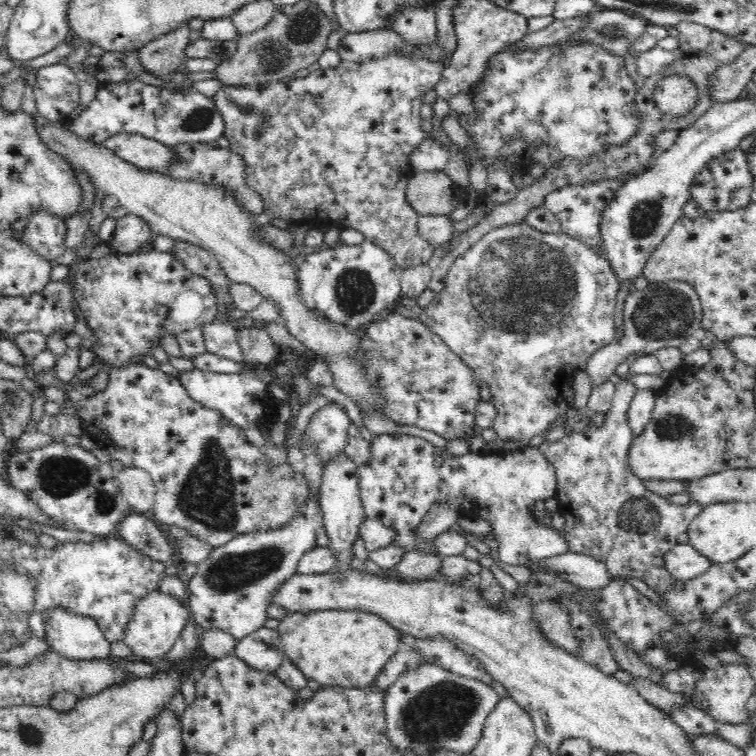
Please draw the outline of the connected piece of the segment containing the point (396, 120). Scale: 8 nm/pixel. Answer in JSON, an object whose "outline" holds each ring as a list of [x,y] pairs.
{"outline":[[[389,49],[381,57],[368,59],[367,61],[349,61],[341,60],[335,67],[318,68],[309,72],[304,78],[292,77],[288,84],[286,79],[277,80],[268,86],[260,85],[250,87],[222,87],[215,96],[216,107],[222,113],[226,123],[223,134],[229,140],[229,148],[243,160],[244,175],[246,186],[256,193],[263,202],[263,209],[270,218],[282,218],[290,224],[304,224],[323,231],[340,227],[341,229],[352,228],[364,234],[365,240],[383,248],[396,261],[398,266],[403,269],[414,268],[416,266],[427,265],[433,255],[433,246],[429,242],[422,240],[416,234],[416,221],[419,214],[406,200],[406,185],[412,178],[409,156],[412,150],[416,148],[428,135],[420,128],[420,107],[422,98],[428,90],[435,88],[438,81],[442,78],[442,72],[445,63],[436,62],[420,56],[412,55],[411,52],[396,51]]]}

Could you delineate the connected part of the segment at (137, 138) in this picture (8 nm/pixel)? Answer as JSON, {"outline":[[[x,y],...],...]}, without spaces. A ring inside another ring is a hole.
{"outline":[[[131,132],[111,134],[100,145],[142,170],[161,171],[173,163],[173,154],[168,145]]]}

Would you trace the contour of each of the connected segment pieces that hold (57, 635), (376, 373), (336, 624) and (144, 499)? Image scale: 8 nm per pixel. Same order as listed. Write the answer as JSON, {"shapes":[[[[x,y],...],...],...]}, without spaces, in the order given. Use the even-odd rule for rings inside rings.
{"shapes":[[[[62,607],[42,611],[45,639],[50,648],[70,659],[92,659],[111,653],[111,643],[89,616]]],[[[395,310],[384,312],[383,316],[363,329],[353,352],[353,360],[356,365],[360,365],[361,372],[364,372],[366,383],[372,385],[374,397],[380,399],[378,407],[384,419],[390,418],[400,425],[411,424],[432,431],[447,441],[472,438],[477,434],[475,410],[481,397],[480,386],[474,381],[472,370],[418,319],[407,318]]],[[[316,609],[311,611],[288,612],[282,620],[279,620],[279,625],[276,629],[279,632],[280,643],[282,643],[282,650],[284,650],[285,658],[291,660],[302,671],[302,674],[304,674],[306,678],[309,680],[316,680],[322,687],[334,685],[344,688],[358,688],[372,684],[373,680],[378,676],[378,673],[380,673],[380,670],[382,670],[384,664],[386,664],[386,661],[398,652],[399,642],[401,641],[401,633],[399,630],[396,630],[396,628],[382,617],[360,609]]],[[[125,467],[117,477],[130,510],[144,515],[153,511],[156,485],[148,472],[136,467]]]]}

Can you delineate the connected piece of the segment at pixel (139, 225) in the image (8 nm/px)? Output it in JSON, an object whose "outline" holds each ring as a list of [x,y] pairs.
{"outline":[[[123,215],[117,219],[116,228],[107,245],[116,254],[132,254],[149,242],[150,230],[143,218],[134,215]]]}

